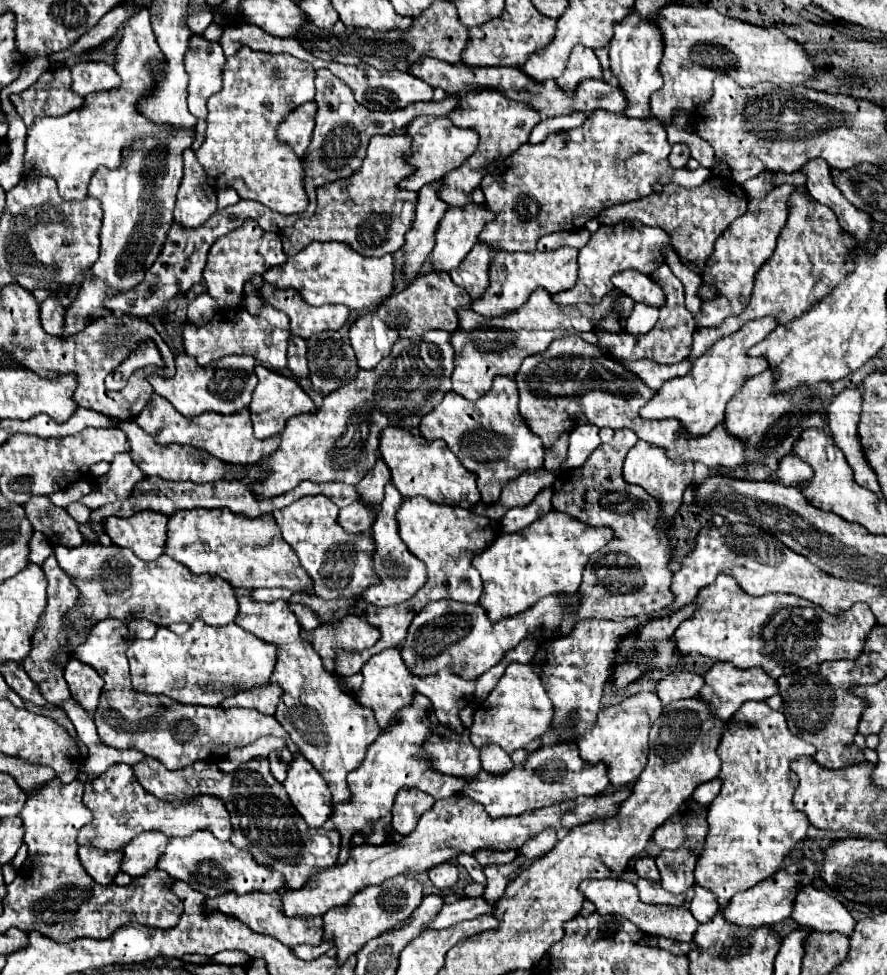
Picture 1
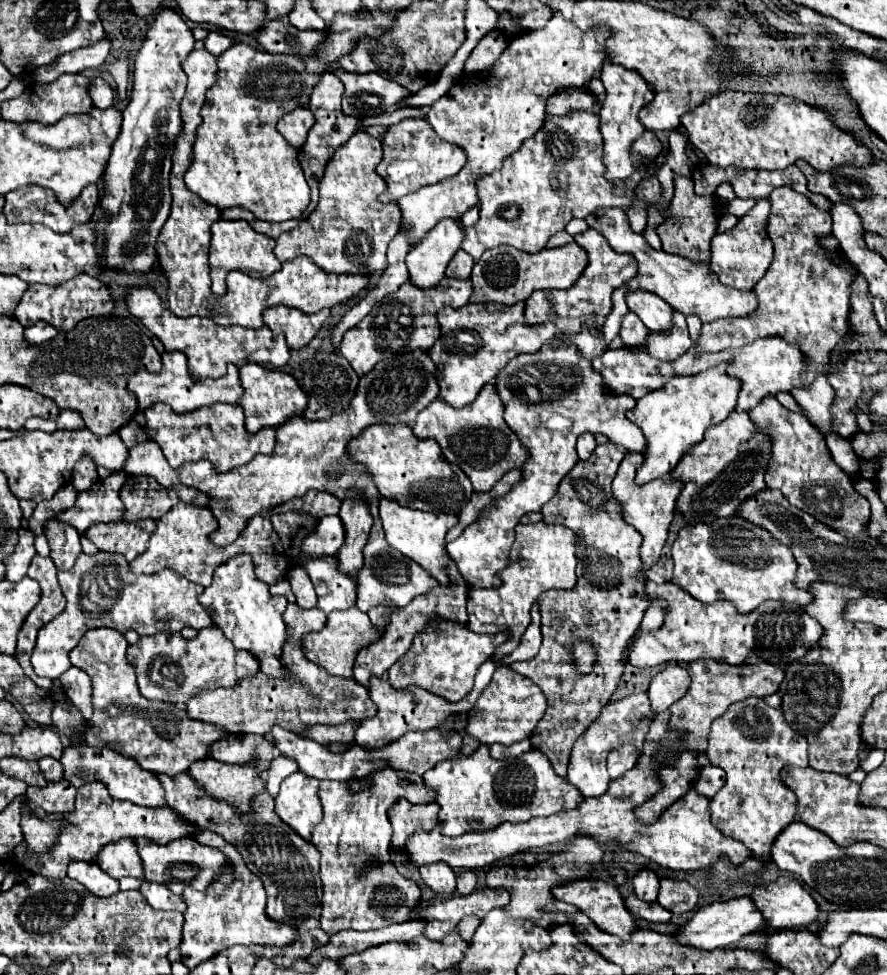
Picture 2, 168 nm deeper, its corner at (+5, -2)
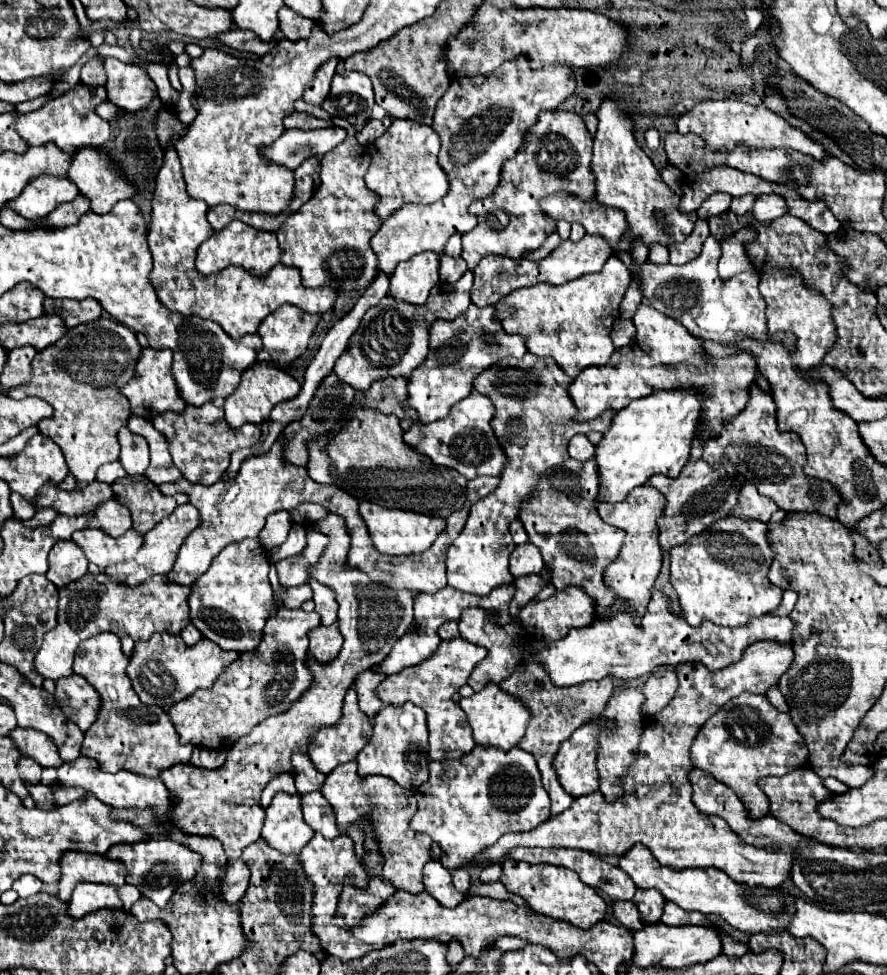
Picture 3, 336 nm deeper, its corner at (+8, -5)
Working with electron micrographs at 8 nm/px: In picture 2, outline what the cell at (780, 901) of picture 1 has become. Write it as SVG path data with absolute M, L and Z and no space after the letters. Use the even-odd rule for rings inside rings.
M742 896L736 900L714 902L710 906L698 908L694 912L694 916L676 930L674 940L680 946L688 946L688 948L716 950L716 948L728 948L728 946L736 944L742 936L758 932L760 928L764 928L764 922L760 922L760 912L756 912L756 908L752 908L752 900L748 900L748 896Z

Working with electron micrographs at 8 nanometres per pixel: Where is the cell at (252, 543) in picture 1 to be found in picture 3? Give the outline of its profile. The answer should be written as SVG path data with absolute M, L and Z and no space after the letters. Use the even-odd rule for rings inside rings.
M191 503L179 505L169 517L165 517L161 523L157 523L157 527L153 527L149 533L145 533L143 547L136 554L134 561L127 561L125 564L109 565L105 571L111 575L113 580L119 583L124 582L132 587L137 586L137 583L143 583L143 581L149 579L155 573L167 575L173 569L173 565L175 565L179 547L183 545L183 541L187 539L187 535L199 527L199 523L201 523L201 515L199 515L199 511ZM123 571L127 571L127 578L121 574Z

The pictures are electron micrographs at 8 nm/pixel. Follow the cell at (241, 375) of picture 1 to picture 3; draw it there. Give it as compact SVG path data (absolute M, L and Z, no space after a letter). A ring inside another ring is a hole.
M151 347L143 349L141 359L139 359L137 369L135 369L135 377L121 389L121 393L131 403L131 413L133 415L151 419L153 415L161 415L165 411L181 413L187 407L187 401L179 395L175 377L171 373L171 363L173 363L173 353L169 349L161 349L161 351L151 349Z

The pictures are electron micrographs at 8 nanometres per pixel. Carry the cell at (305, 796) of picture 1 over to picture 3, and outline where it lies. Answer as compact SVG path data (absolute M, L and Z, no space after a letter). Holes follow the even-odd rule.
M277 793L267 807L265 825L261 837L273 847L283 853L299 853L311 839L313 829L303 821L301 815L301 795Z

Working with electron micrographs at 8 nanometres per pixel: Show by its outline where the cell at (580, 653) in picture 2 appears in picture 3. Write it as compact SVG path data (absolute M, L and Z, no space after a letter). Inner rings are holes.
M653 589L647 613L637 625L633 615L621 613L613 619L597 619L589 627L573 629L559 641L535 641L531 643L531 659L543 663L551 681L555 685L571 687L593 679L603 679L613 675L615 679L637 679L651 673L657 667L677 667L681 663L693 661L717 671L731 663L737 663L745 651L755 641L793 641L793 619L777 615L753 617L745 627L721 627L715 623L701 623L701 627L689 627L685 617L675 617L669 607L669 597Z

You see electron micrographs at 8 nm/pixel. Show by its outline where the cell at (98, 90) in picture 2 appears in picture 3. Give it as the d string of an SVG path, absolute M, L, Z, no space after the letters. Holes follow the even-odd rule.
M107 100L97 106L97 114L103 119L112 119L121 114L121 109L116 105L111 105L111 102Z

